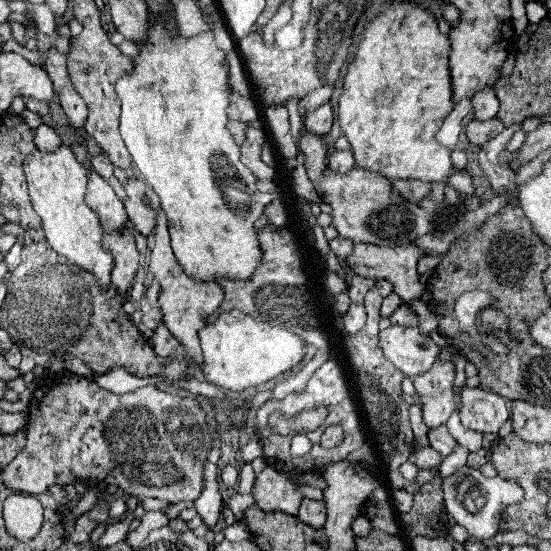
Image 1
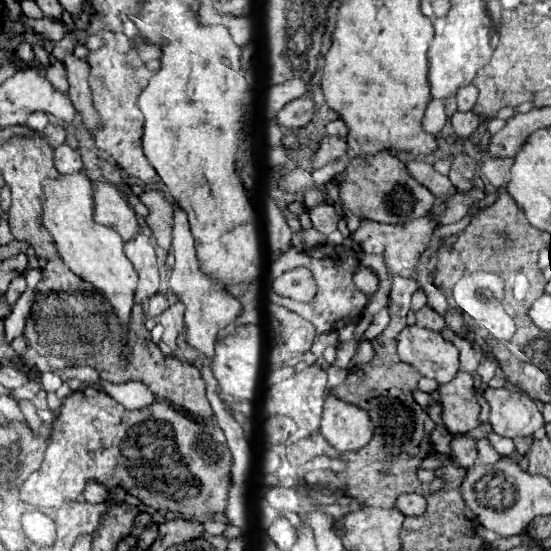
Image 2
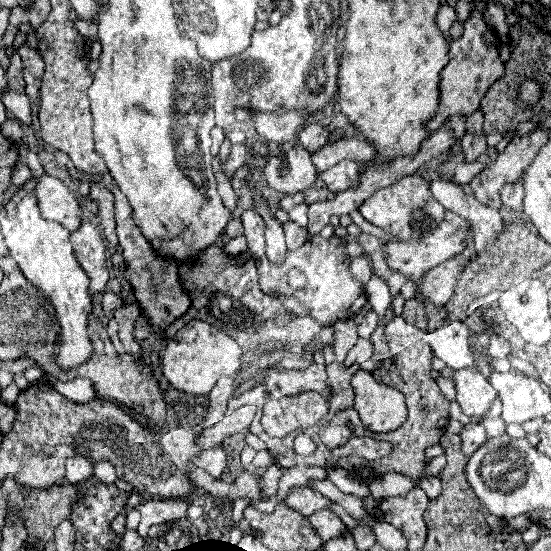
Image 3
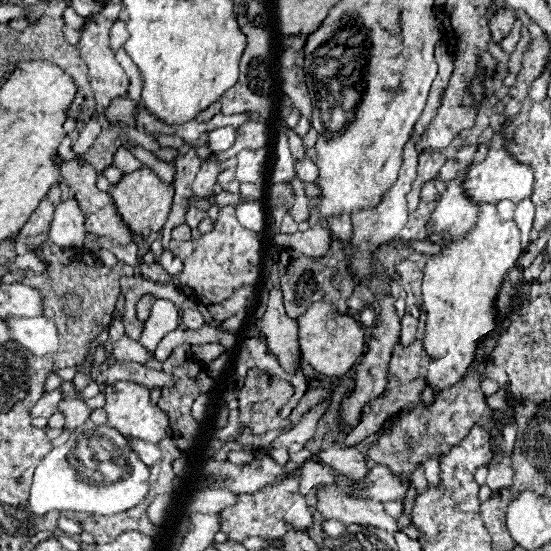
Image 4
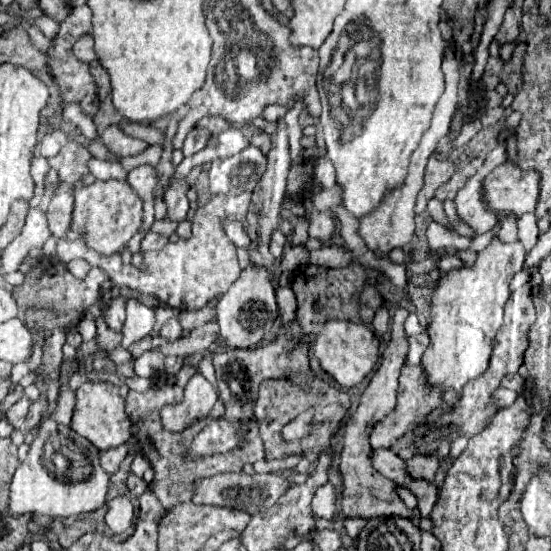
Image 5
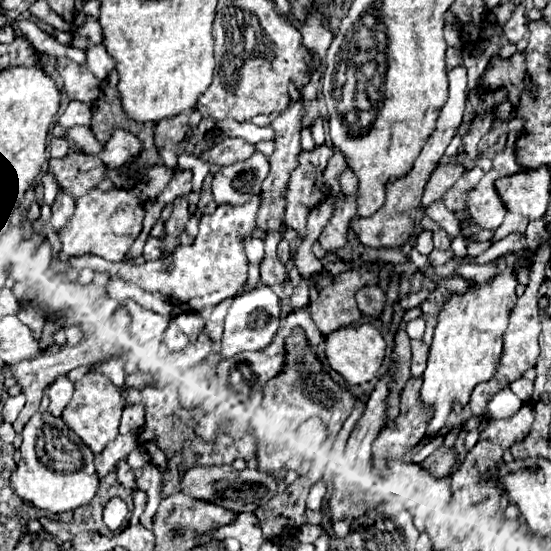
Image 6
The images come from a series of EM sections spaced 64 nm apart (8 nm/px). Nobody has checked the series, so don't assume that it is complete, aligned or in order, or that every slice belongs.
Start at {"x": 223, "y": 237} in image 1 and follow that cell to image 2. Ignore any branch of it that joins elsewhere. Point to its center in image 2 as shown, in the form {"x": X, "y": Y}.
{"x": 202, "y": 139}

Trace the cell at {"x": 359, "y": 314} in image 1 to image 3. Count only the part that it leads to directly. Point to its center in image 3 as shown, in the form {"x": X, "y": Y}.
{"x": 371, "y": 320}

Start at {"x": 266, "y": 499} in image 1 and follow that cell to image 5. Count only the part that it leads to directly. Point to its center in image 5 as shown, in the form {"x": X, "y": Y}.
{"x": 181, "y": 533}

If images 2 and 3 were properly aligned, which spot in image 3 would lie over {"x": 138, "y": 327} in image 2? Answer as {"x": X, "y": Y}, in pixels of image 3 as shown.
{"x": 88, "y": 323}

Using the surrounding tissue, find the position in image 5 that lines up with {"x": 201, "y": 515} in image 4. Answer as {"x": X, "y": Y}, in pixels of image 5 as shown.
{"x": 229, "y": 532}

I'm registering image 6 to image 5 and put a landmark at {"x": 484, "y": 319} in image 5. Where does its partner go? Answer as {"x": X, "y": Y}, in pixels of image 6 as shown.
{"x": 490, "y": 323}

